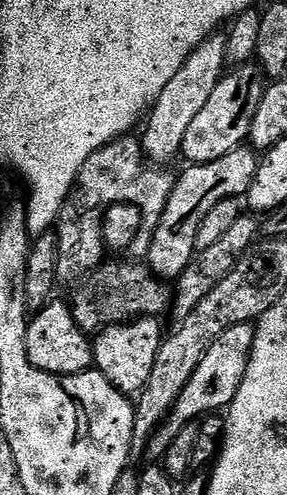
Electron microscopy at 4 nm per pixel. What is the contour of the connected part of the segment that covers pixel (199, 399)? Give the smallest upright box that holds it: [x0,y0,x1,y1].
[144,322,254,463]

